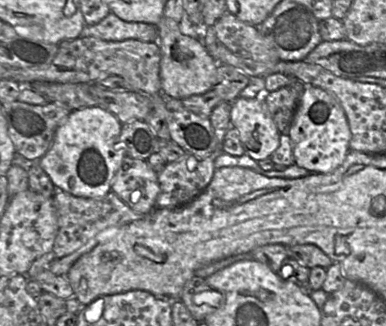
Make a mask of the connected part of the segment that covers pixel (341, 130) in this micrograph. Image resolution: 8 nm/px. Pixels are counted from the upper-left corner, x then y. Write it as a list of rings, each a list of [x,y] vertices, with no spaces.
[[[304,85],[304,91],[300,96],[287,134],[292,142],[295,164],[313,174],[333,172],[341,166],[350,151],[351,131],[344,109],[334,95],[313,85]]]

